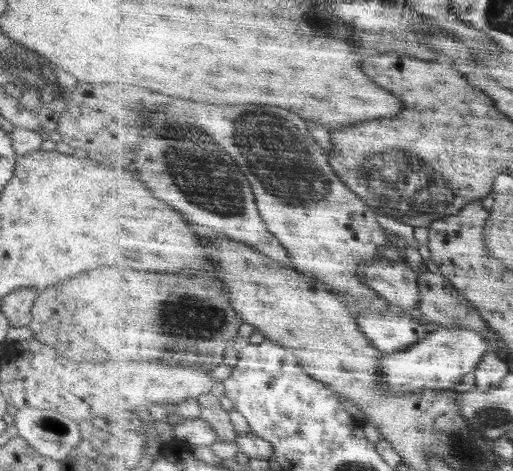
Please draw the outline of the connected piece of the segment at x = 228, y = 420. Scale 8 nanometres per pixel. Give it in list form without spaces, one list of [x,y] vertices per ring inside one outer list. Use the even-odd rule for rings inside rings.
[[[209,392],[199,399],[202,408],[202,418],[213,425],[213,428],[219,433],[219,441],[233,442],[237,441],[236,426],[233,424],[230,412],[221,405],[220,392]]]

